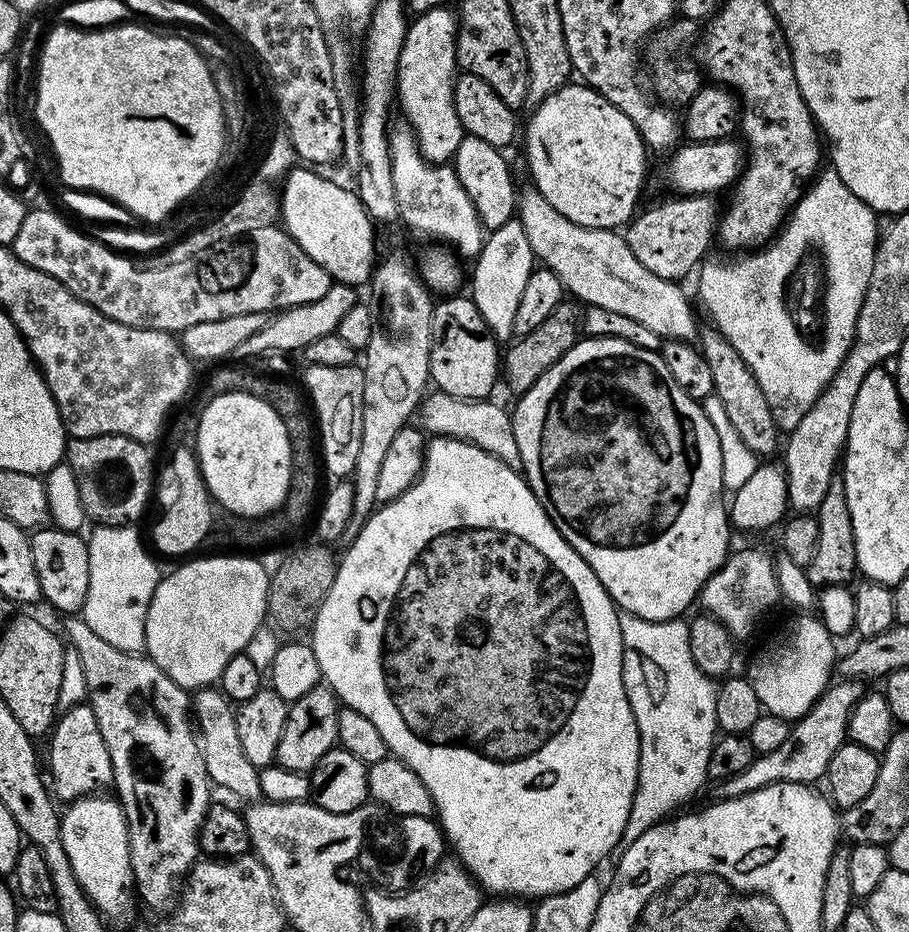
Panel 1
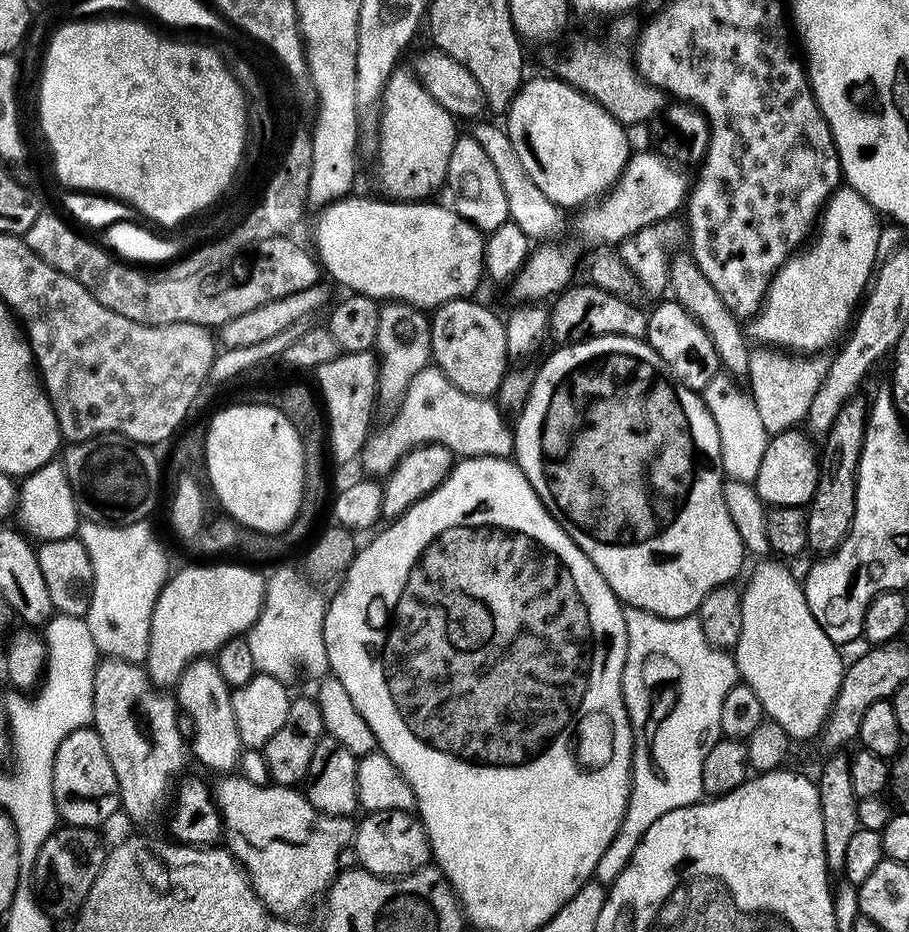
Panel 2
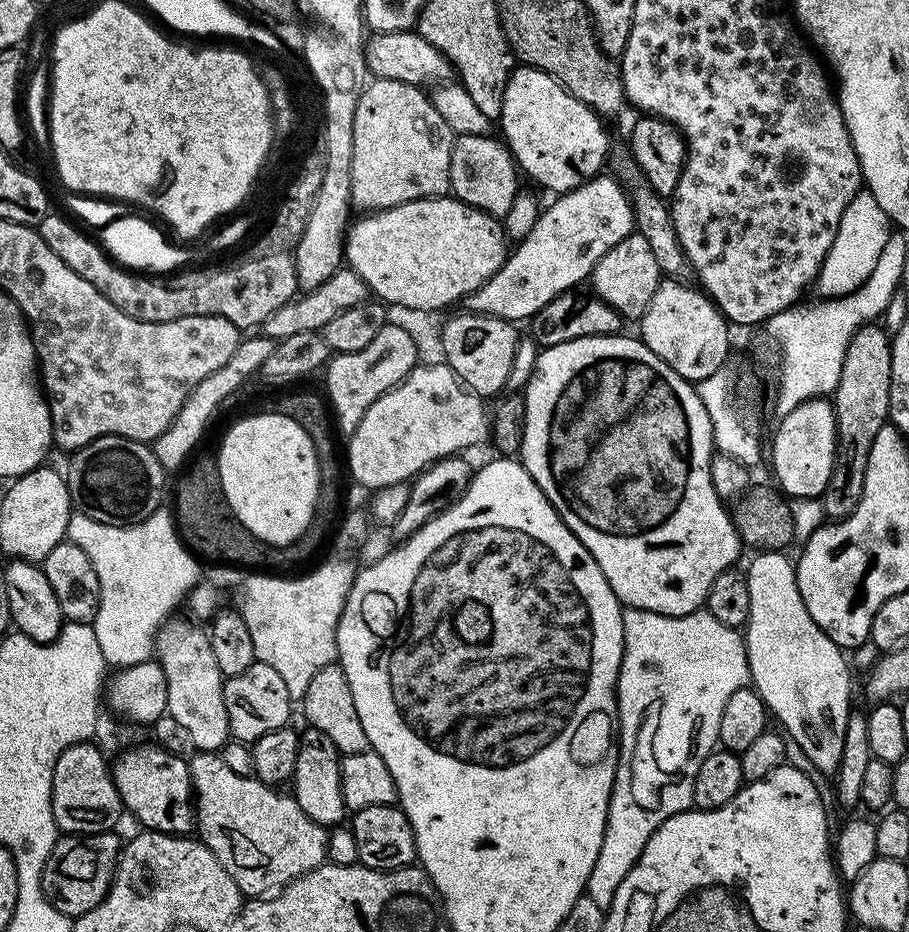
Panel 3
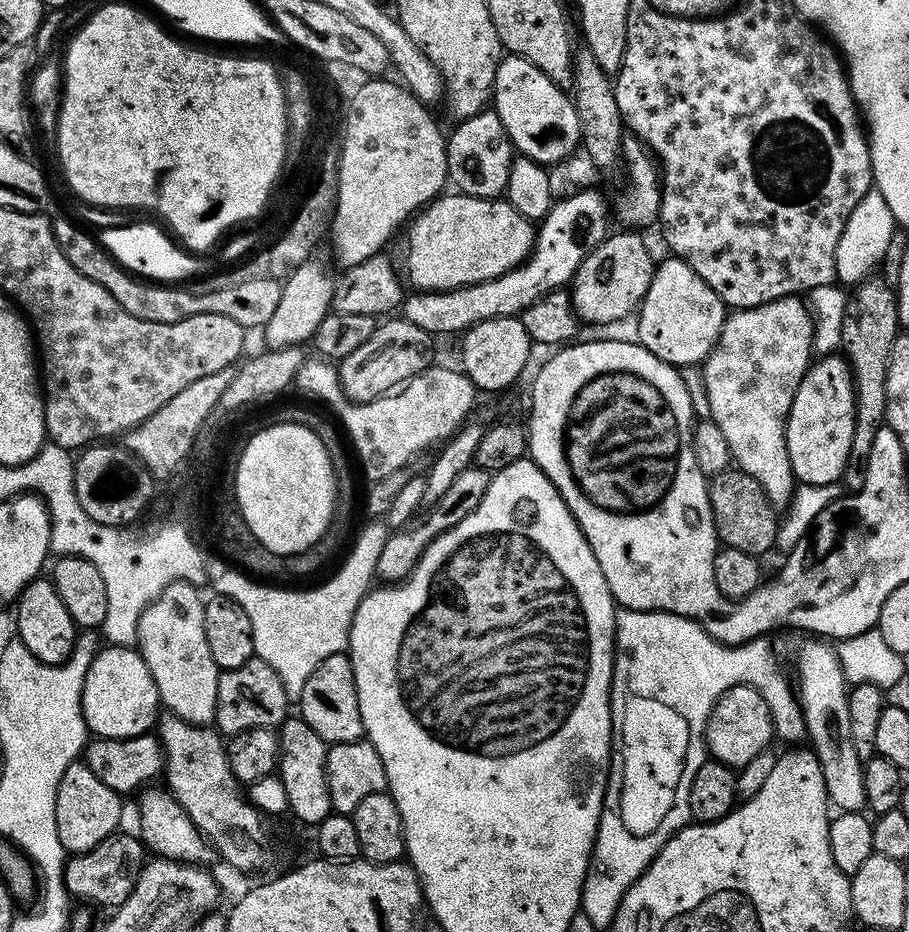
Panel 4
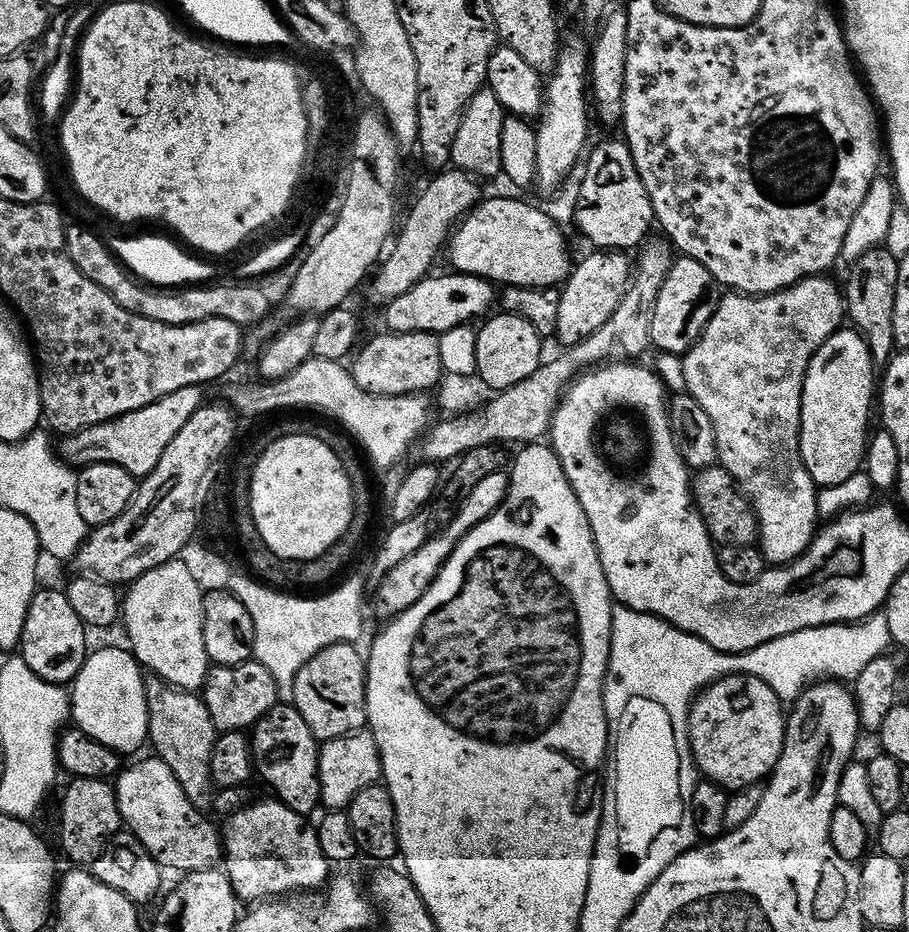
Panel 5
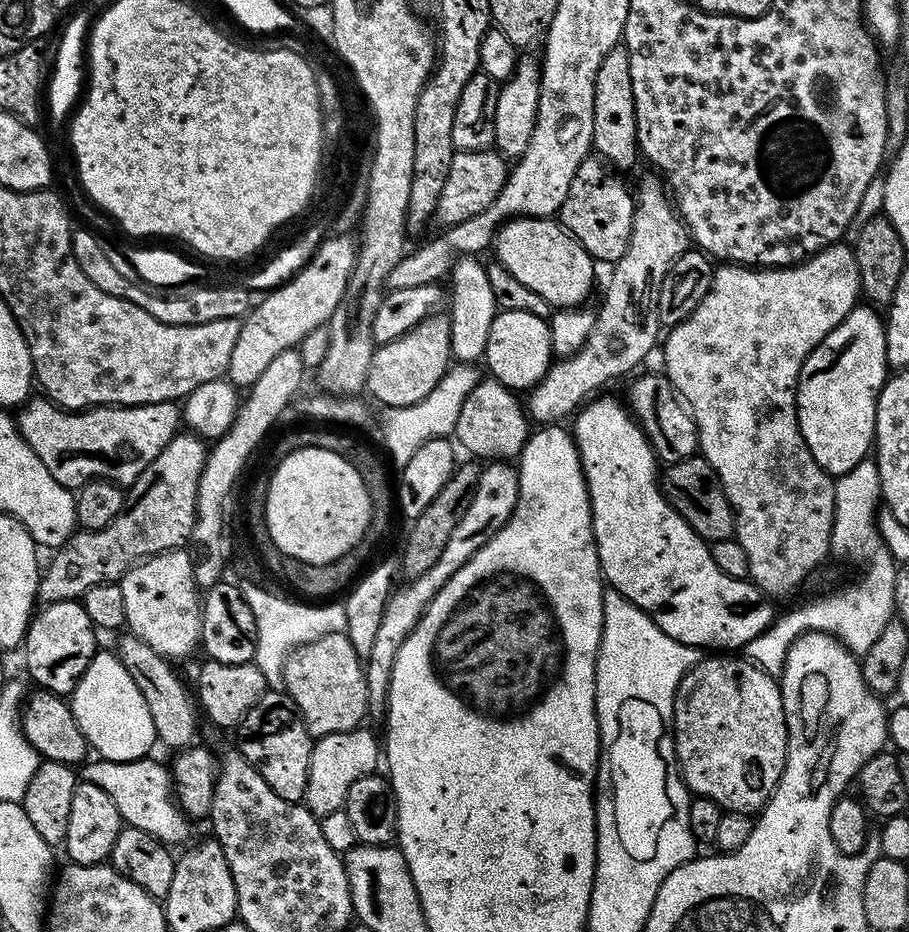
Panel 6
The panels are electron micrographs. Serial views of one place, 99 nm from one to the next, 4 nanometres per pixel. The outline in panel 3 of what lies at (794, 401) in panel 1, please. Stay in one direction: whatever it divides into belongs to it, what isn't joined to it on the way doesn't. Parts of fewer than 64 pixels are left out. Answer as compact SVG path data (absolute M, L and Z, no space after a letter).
M861 190L842 214L834 246L830 246L830 254L826 254L826 262L814 285L815 291L820 291L819 295L827 298L848 295L858 290L873 273L874 266L885 249L886 240L893 231L886 210L878 206L878 198L874 198L870 191Z

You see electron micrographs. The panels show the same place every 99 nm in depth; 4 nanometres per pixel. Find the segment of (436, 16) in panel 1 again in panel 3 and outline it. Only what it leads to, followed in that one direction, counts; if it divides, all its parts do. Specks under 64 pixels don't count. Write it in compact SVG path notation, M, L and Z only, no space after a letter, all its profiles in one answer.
M373 79L362 90L362 94L358 98L358 110L354 110L354 158L352 159L352 169L350 170L353 209L359 210L364 214L371 214L373 212L380 212L384 208L402 206L406 202L426 200L445 195L450 188L450 154L452 153L453 143L453 132L446 124L445 119L438 114L429 100L429 93L423 87L407 84L406 82L398 82L397 80Z

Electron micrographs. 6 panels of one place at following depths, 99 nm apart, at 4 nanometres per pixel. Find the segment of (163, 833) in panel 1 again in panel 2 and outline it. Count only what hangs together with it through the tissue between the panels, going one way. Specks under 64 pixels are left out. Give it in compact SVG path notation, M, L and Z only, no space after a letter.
M111 658L101 659L96 665L91 727L95 728L98 738L102 738L102 746L106 746L106 758L110 758L110 766L114 766L123 815L128 815L136 824L152 824L163 812L165 815L174 785L181 779L180 771L187 766L188 760L190 762L190 748L186 736L184 738L180 733L180 720L176 717L177 701L168 695L167 691L152 683L141 665Z

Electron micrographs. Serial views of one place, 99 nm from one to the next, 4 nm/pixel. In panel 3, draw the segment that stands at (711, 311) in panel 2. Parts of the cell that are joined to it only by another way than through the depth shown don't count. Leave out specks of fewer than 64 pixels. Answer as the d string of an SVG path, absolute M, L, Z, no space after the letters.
M613 143L606 164L611 175L615 176L621 185L627 189L628 200L632 204L635 231L642 238L646 238L646 242L650 242L650 251L654 253L654 262L658 262L661 277L681 282L691 281L694 273L682 246L678 242L678 234L674 234L674 222L669 205L666 203L665 197L658 195L653 188L645 186L644 175L638 162L632 157L631 147L627 143Z

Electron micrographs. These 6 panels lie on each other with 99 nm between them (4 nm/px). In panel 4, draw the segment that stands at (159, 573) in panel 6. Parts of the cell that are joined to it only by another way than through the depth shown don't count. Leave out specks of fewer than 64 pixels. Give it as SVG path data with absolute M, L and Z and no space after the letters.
M176 580L163 591L162 595L142 612L136 631L137 649L150 670L158 686L161 705L173 715L201 726L211 725L215 721L218 696L218 678L221 669L211 657L210 646L205 634L204 600L198 594L199 589L184 580Z

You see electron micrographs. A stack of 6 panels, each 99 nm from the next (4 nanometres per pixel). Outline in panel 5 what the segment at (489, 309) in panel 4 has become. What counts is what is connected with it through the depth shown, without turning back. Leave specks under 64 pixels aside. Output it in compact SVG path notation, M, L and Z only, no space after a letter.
M448 270L445 276L436 275L425 276L414 286L410 286L406 294L398 294L398 298L387 301L385 308L388 309L384 312L384 320L388 323L389 333L431 332L439 334L459 324L475 321L475 316L483 317L489 311L487 308L494 304L493 281L485 280L483 276L472 276L468 272L455 270Z

